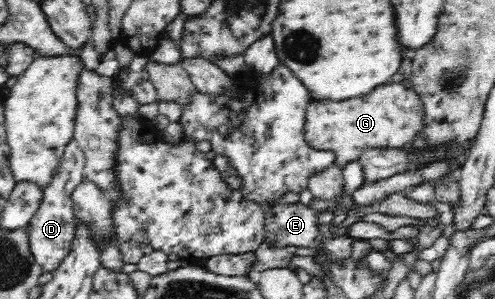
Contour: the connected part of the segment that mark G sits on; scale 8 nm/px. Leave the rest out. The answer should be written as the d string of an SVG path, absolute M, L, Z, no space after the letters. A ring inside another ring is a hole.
M401 84L379 86L367 96L348 100L313 100L306 110L306 122L303 128L304 138L311 148L323 149L335 153L336 163L344 168L348 163L359 160L367 148L405 148L422 132L424 128L423 106L419 96L407 90Z

